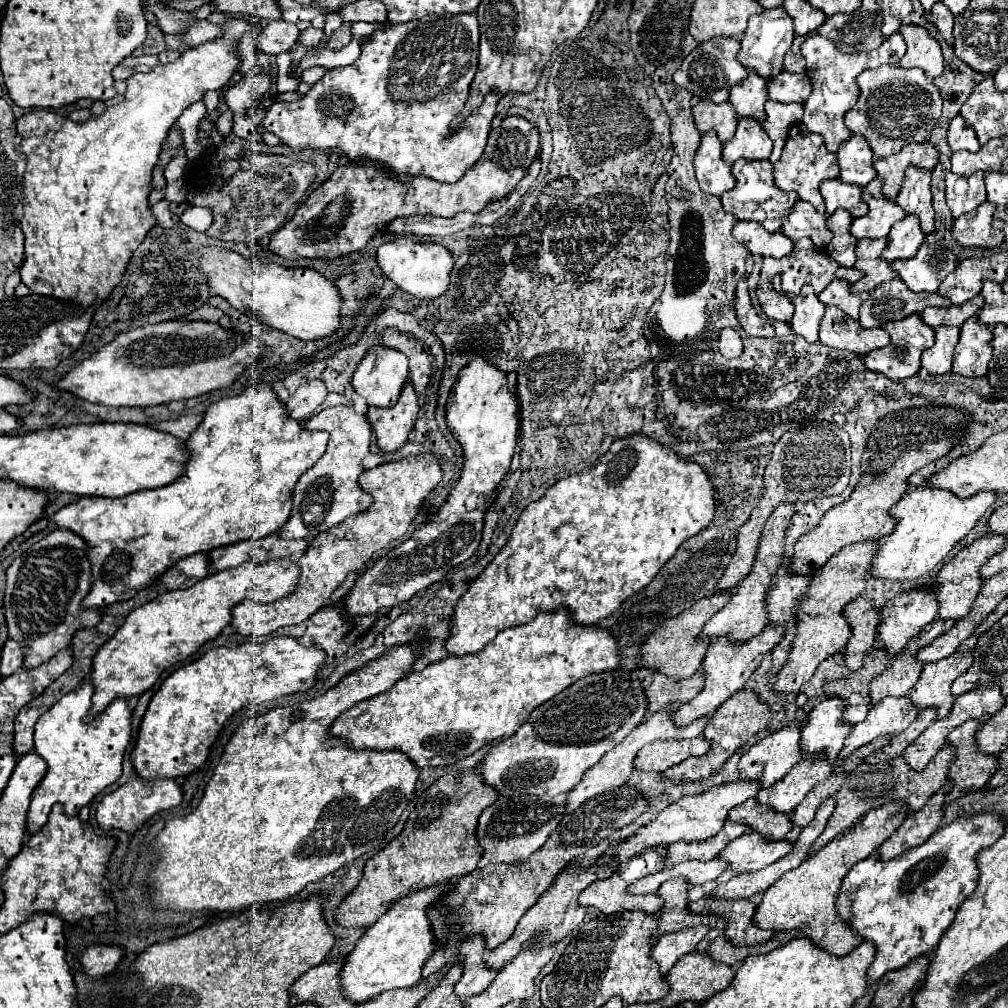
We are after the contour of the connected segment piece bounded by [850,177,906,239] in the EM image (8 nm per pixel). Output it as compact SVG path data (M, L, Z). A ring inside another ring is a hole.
M876 177L862 191L862 201L866 201L866 205L868 205L868 215L852 221L850 233L856 239L888 237L892 225L906 217L906 213L894 201L884 199L884 195L880 193L880 187L882 187L882 181Z

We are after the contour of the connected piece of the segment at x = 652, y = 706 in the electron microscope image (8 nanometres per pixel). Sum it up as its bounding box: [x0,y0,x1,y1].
[642,671,704,719]

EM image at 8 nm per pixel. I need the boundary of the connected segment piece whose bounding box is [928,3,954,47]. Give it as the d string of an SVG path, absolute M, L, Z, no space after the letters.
M934 5L932 13L928 13L928 21L940 31L940 35L946 39L946 43L952 47L954 45L954 35L952 35L952 25L954 25L954 15L942 5Z

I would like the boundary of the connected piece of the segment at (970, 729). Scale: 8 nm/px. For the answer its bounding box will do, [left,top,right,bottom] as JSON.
[946,721,996,803]

